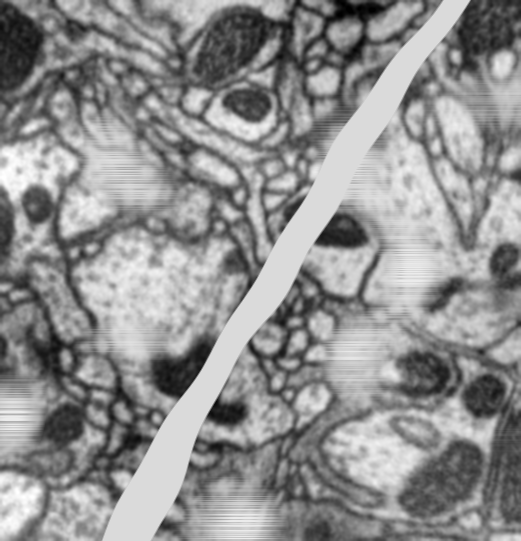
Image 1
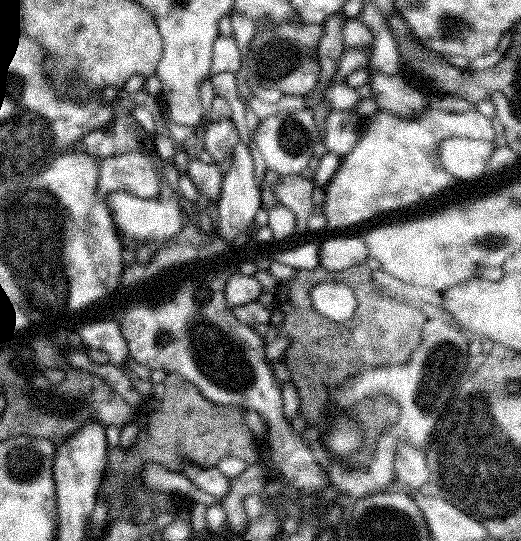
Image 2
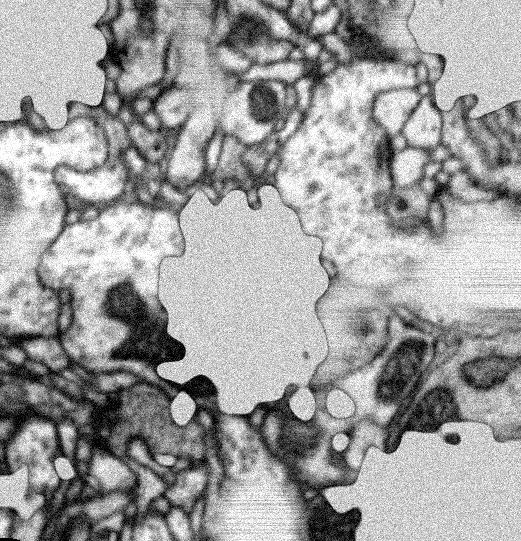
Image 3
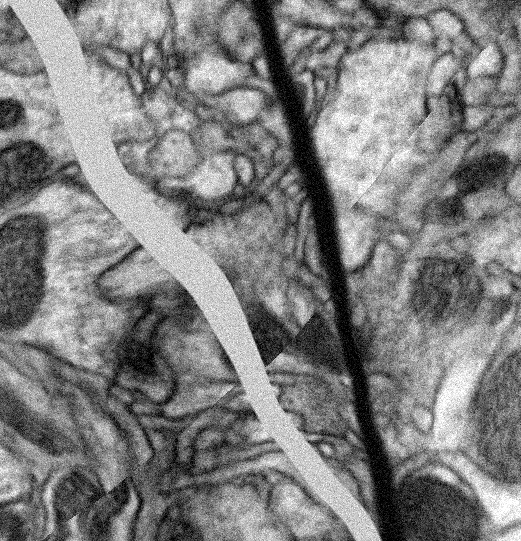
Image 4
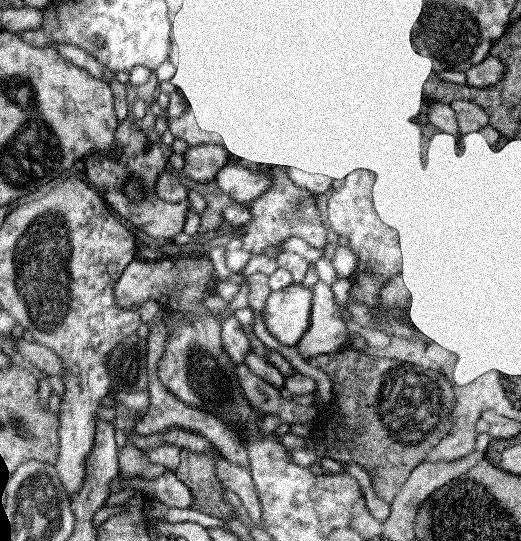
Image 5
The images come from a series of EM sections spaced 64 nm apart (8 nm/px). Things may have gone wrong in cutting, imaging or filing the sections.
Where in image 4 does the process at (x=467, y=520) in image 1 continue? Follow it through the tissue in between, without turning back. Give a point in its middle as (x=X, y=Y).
(x=261, y=334)

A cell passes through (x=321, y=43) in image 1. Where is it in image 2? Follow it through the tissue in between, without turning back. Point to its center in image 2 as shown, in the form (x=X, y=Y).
(x=344, y=98)

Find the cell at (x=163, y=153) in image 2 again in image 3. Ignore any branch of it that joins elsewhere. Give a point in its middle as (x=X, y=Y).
(x=112, y=102)

